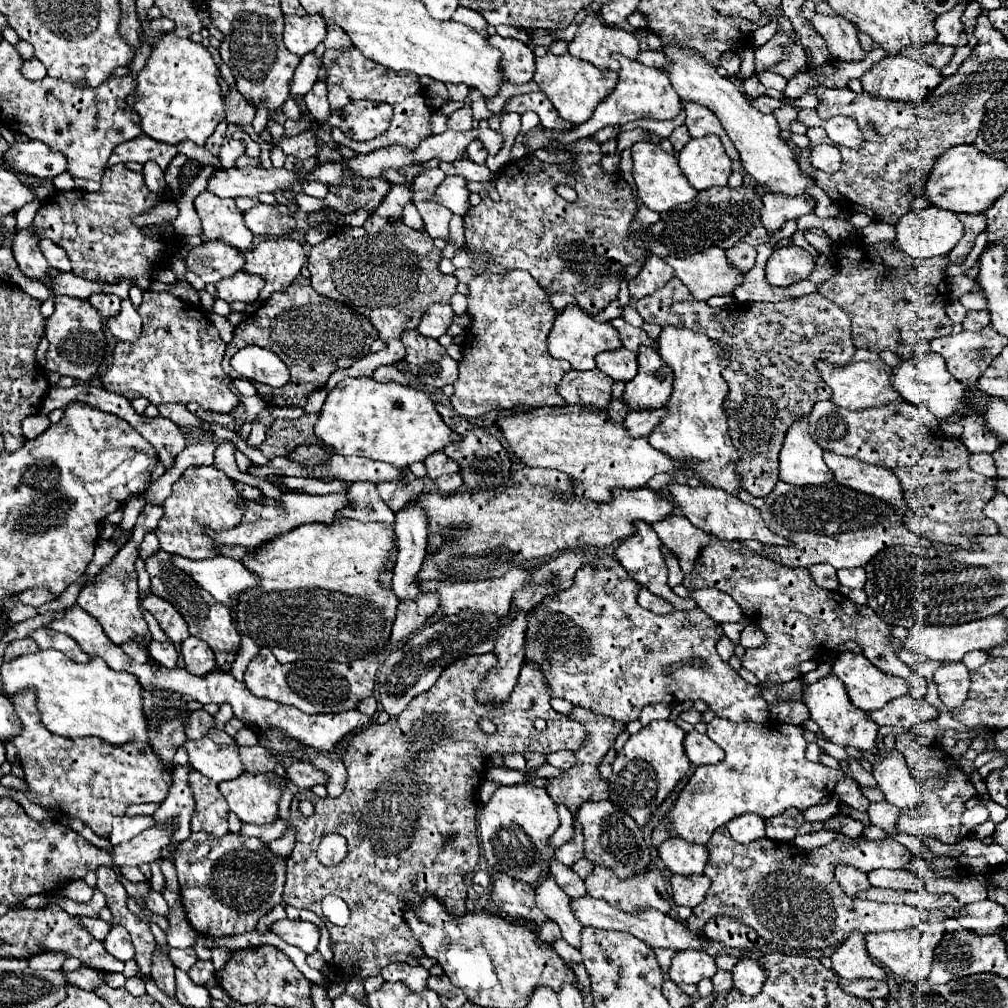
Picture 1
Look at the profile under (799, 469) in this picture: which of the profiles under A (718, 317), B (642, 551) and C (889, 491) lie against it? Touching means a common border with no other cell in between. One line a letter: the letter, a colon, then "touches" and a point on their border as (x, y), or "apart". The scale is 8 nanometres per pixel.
A: touches (782, 444)
B: apart
C: touches (827, 465)

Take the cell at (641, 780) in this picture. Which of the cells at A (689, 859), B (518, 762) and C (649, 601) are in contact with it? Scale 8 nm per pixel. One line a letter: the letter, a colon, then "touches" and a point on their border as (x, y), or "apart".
A: apart
B: apart
C: apart

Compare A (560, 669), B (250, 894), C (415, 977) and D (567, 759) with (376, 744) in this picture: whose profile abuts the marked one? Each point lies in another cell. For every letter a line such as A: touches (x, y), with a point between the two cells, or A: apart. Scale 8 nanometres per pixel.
A: touches (543, 676)
B: touches (284, 882)
C: touches (396, 962)
D: touches (560, 750)

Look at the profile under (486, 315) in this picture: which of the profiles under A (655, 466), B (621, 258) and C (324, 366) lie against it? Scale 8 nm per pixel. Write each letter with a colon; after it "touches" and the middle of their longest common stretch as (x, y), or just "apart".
A: touches (532, 408)
B: touches (529, 274)
C: apart

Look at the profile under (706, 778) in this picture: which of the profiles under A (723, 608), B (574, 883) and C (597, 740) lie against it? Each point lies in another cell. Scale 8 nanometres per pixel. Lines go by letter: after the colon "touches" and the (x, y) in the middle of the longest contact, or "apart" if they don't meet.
A: apart
B: apart
C: apart

